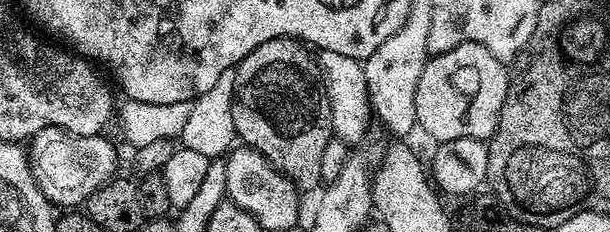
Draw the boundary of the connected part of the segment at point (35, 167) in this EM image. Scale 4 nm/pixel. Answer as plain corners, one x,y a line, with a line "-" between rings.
52,125
32,134
26,145
28,166
45,199
56,207
80,207
98,187
111,181
117,172
116,149
106,138
104,135
79,137

